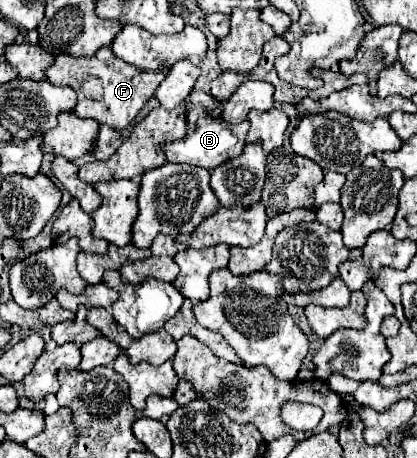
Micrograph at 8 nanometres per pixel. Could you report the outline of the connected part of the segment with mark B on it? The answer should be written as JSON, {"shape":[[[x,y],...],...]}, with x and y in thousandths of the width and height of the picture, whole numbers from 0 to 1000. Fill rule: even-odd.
{"shape":[[[451,227],[451,297],[436,306],[417,306],[417,310],[393,319],[398,349],[403,354],[441,354],[441,358],[494,367],[494,371],[513,371],[518,362],[537,358],[542,349],[556,349],[556,345],[580,336],[595,279],[600,279],[595,266],[580,266],[571,279],[571,275],[556,275],[537,262],[508,262],[489,245],[489,236]]]}

